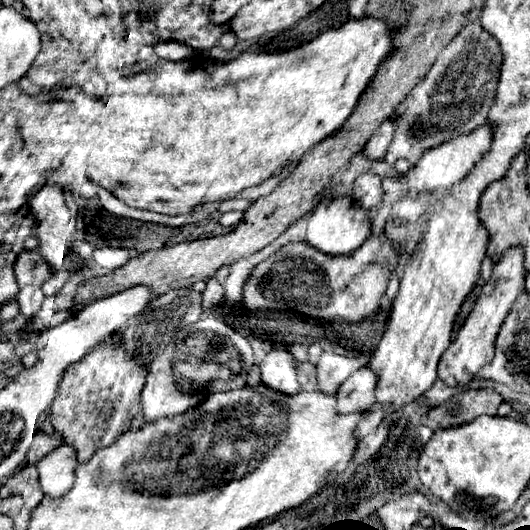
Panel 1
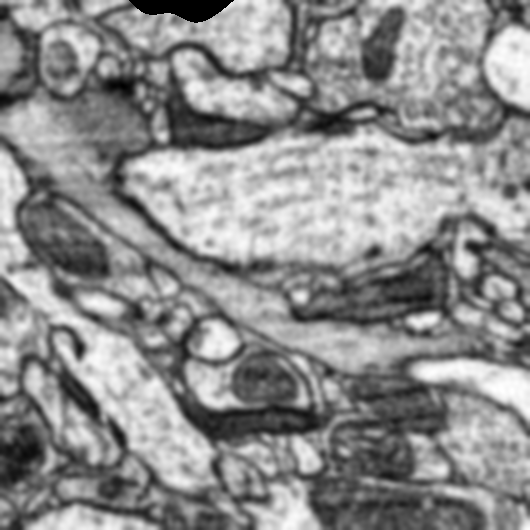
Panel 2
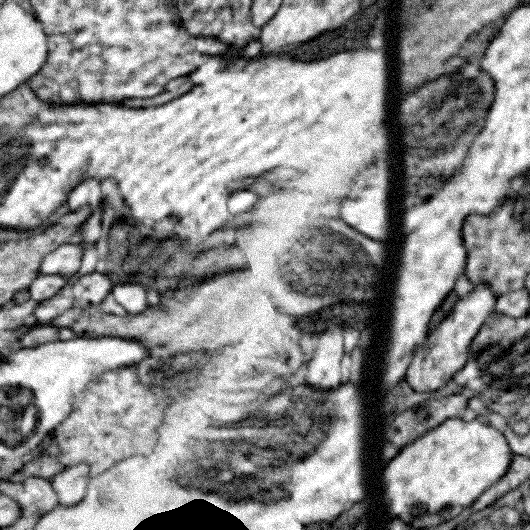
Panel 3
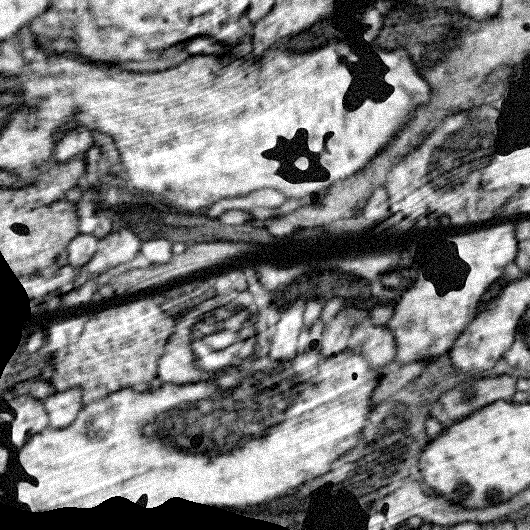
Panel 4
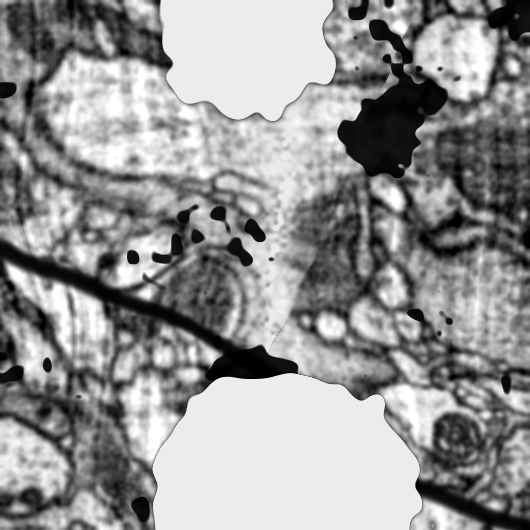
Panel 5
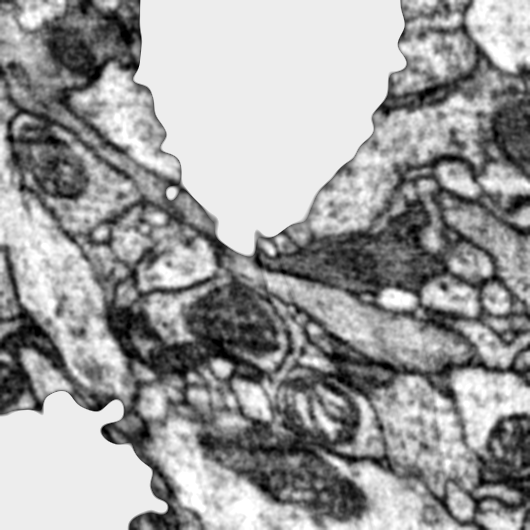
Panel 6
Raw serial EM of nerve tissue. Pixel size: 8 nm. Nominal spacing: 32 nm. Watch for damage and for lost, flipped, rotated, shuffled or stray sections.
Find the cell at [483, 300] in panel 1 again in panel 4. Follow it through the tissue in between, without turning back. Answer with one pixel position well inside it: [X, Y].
[479, 348]

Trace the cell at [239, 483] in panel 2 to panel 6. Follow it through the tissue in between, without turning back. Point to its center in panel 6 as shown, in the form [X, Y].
[151, 400]

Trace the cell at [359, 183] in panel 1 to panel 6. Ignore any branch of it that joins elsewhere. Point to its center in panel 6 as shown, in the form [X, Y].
[129, 245]

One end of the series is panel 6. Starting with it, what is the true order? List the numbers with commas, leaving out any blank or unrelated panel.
6, 5, 4, 3, 2, 1

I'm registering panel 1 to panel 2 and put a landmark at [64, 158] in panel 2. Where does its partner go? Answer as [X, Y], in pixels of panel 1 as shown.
[449, 1]

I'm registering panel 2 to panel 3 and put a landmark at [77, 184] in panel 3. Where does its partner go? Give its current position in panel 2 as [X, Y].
[479, 218]

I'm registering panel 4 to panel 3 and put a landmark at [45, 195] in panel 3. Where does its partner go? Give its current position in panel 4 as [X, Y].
[33, 143]

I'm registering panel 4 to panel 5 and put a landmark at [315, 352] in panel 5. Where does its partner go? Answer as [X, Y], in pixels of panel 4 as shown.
[176, 269]

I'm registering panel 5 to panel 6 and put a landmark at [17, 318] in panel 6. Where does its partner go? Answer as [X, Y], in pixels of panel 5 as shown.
[6, 295]

